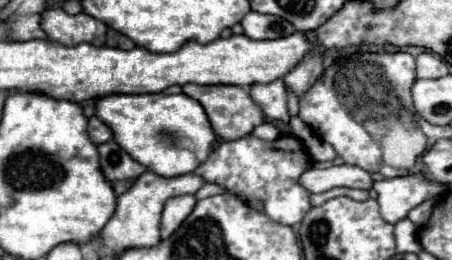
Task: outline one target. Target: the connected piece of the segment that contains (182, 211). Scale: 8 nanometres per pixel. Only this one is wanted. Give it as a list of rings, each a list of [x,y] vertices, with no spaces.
[[[180,195],[166,201],[162,211],[162,227],[160,227],[162,239],[168,239],[182,225],[182,221],[190,215],[194,205],[196,205],[194,195]]]

